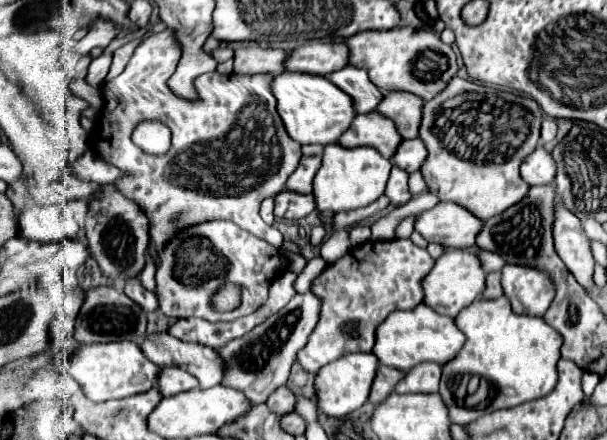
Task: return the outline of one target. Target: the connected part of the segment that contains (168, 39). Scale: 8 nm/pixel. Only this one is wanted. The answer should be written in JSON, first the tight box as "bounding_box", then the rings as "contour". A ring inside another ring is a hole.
{"bounding_box":[94,32,302,260],"contour":[[[158,32],[144,40],[136,52],[132,54],[130,62],[126,64],[124,72],[116,76],[114,80],[108,80],[102,84],[102,96],[104,96],[104,108],[100,112],[98,124],[106,124],[106,130],[112,130],[108,136],[98,136],[94,142],[94,148],[102,148],[98,156],[116,166],[124,176],[120,176],[114,186],[130,200],[134,200],[150,218],[150,244],[152,254],[158,260],[158,252],[166,248],[166,244],[182,232],[182,228],[190,228],[190,224],[202,224],[204,220],[232,220],[246,232],[266,240],[274,248],[282,248],[282,234],[268,226],[260,218],[260,202],[268,196],[276,196],[282,192],[288,176],[298,168],[298,162],[302,158],[300,144],[294,142],[276,114],[276,100],[270,92],[272,74],[252,74],[252,76],[238,76],[238,74],[202,74],[198,80],[194,80],[198,100],[182,100],[180,96],[174,96],[168,88],[170,76],[176,72],[180,60],[180,50],[174,42],[174,32]],[[144,120],[160,120],[166,124],[172,132],[172,146],[166,154],[154,156],[146,154],[132,142],[132,130],[136,124]]]}

